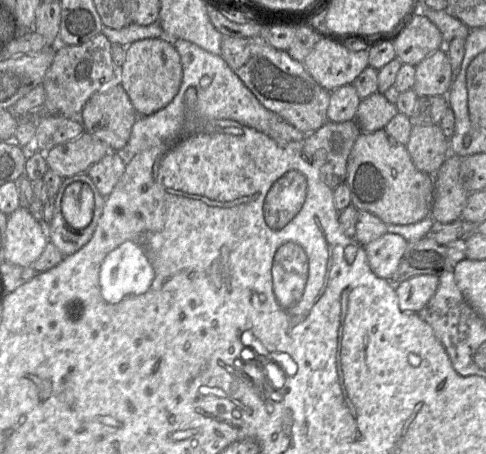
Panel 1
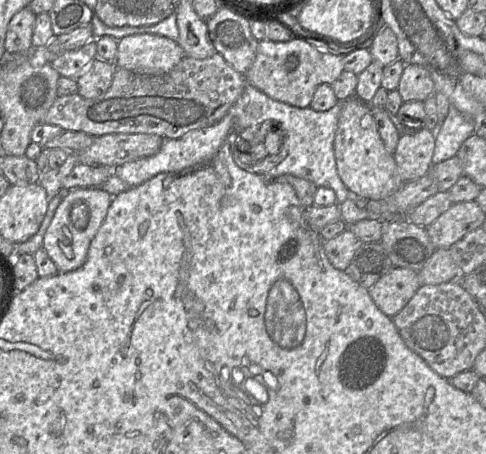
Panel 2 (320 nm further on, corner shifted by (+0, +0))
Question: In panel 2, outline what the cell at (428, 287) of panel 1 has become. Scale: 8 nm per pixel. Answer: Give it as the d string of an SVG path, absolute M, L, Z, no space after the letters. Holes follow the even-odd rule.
M394 267L368 289L368 292L376 306L392 318L410 301L420 286L418 272Z

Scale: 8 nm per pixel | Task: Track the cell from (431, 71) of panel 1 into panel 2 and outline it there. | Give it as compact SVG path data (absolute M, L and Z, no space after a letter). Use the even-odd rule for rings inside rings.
M406 64L397 88L403 102L422 101L435 93L430 73L417 64Z

